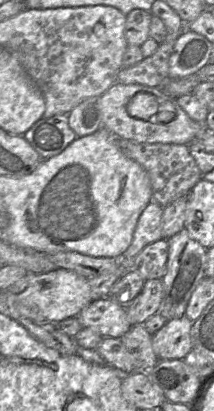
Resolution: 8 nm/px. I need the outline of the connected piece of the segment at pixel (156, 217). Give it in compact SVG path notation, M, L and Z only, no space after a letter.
M150 202L140 215L133 234L133 240L123 255L124 262L132 260L147 245L163 238L162 216L164 208L155 202Z

